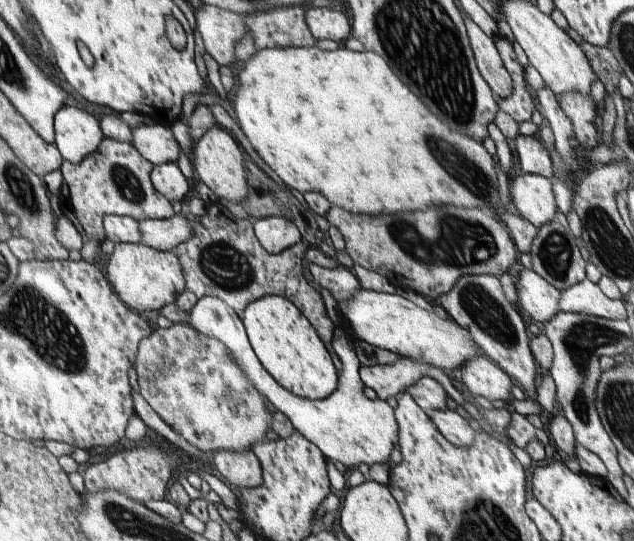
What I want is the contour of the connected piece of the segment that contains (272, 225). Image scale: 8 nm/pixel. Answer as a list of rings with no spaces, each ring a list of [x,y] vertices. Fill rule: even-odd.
[[[280,216],[254,221],[254,230],[262,246],[272,254],[278,255],[286,248],[303,243],[296,224]]]

